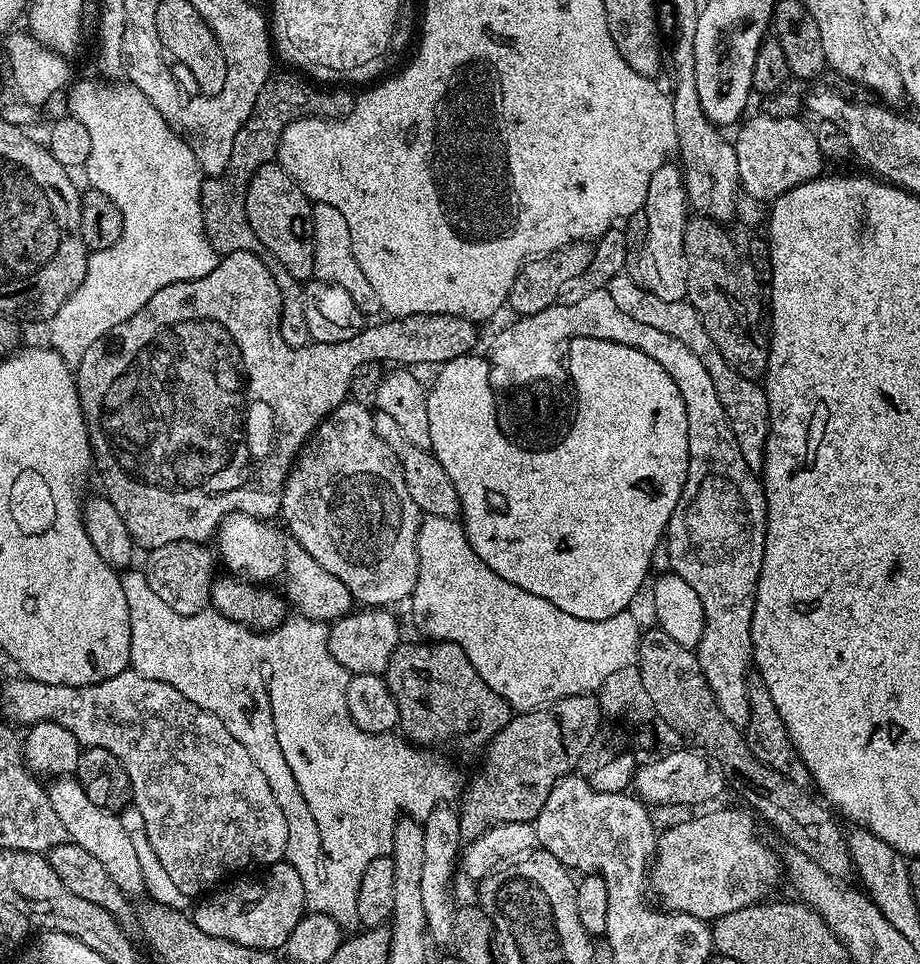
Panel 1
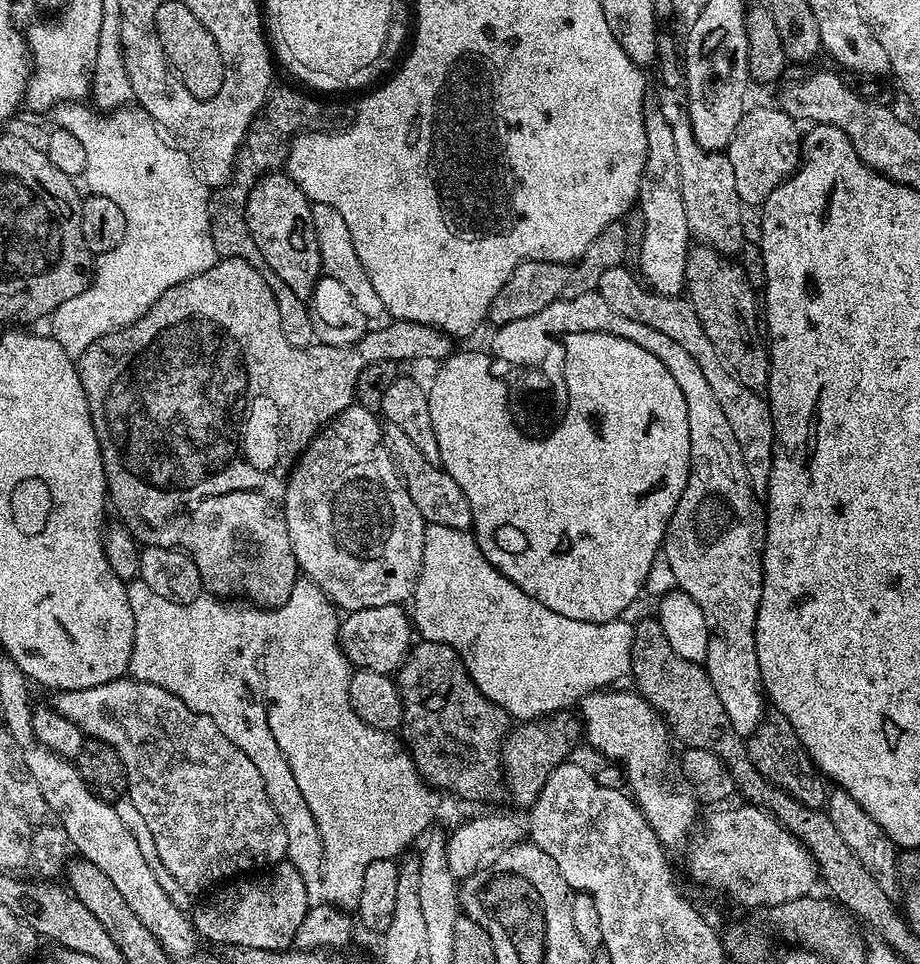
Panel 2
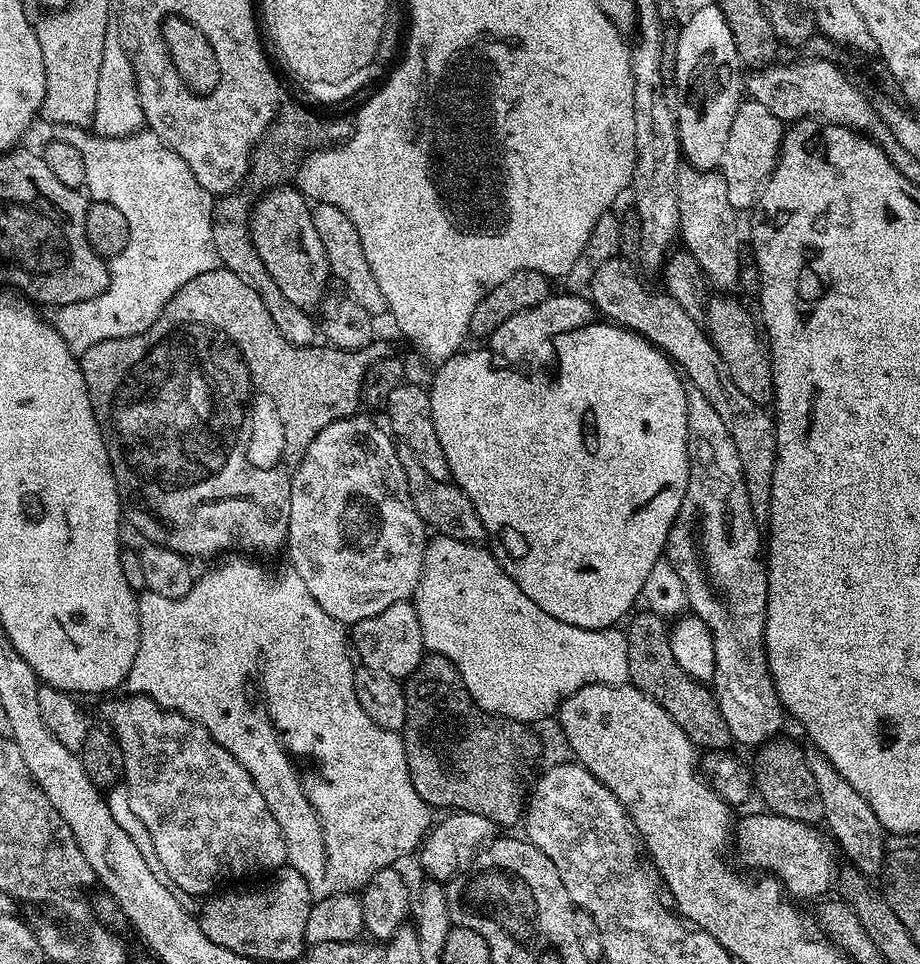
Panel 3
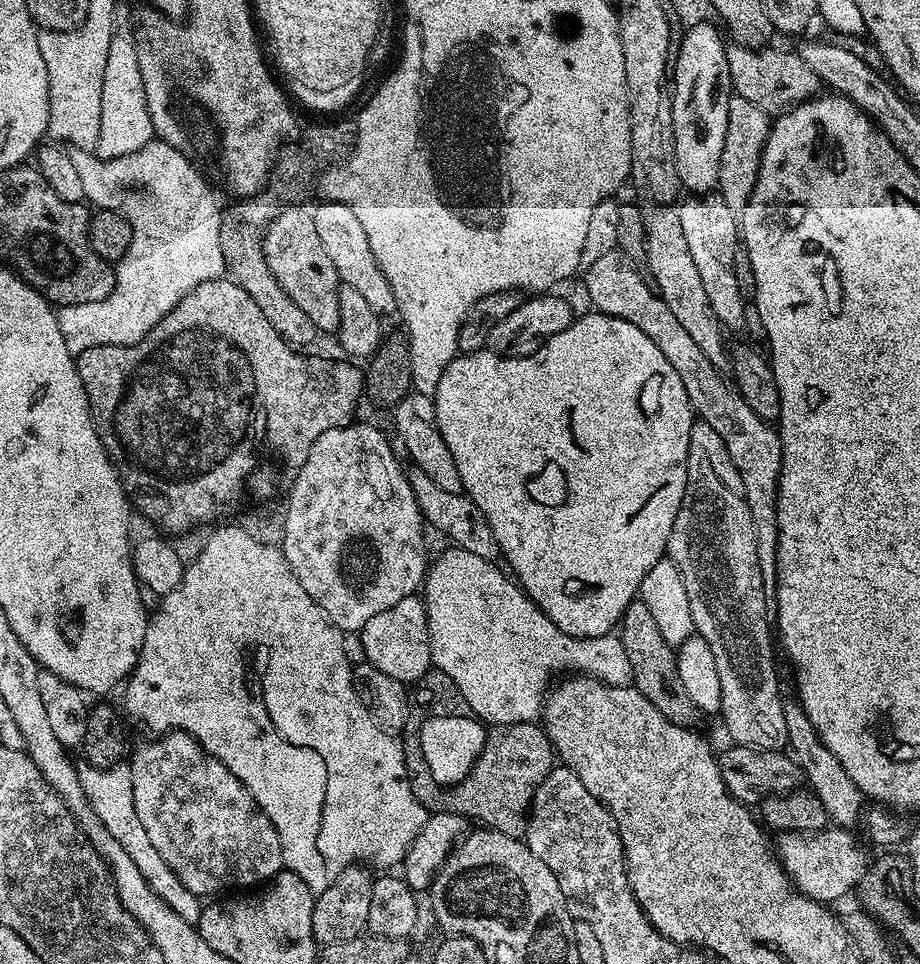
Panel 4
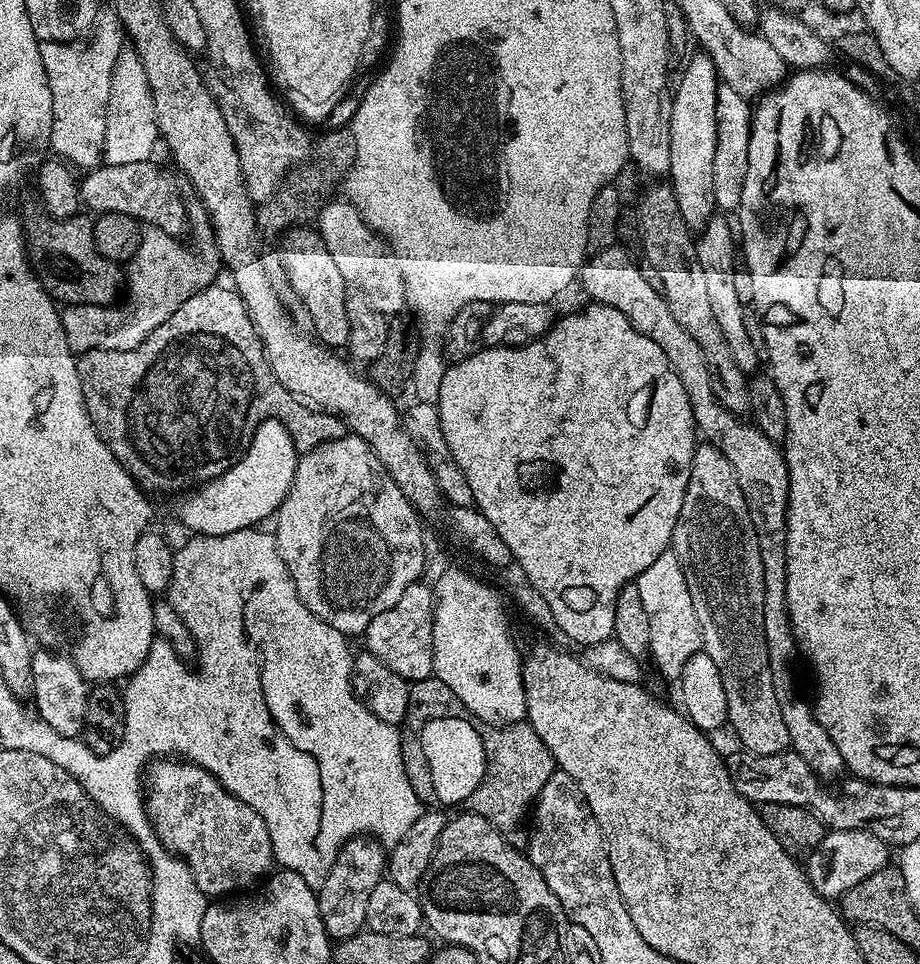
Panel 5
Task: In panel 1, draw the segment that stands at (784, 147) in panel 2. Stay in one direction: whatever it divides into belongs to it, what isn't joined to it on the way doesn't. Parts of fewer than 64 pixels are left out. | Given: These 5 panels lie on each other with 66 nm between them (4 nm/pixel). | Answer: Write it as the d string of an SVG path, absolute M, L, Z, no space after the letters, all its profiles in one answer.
M763 114L751 116L739 125L740 133L734 136L740 186L751 199L757 202L771 202L782 193L816 179L825 171L826 157L821 148L821 141L816 132L812 133L803 124L802 119L771 118Z

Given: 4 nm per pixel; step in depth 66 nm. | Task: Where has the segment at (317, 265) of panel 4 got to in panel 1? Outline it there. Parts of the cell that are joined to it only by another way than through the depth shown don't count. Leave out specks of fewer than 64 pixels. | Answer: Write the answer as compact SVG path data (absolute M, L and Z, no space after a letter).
M279 162L262 165L249 180L245 198L246 218L249 226L254 230L261 249L269 257L276 256L275 263L285 268L295 280L301 282L313 279L312 206L313 201L309 200L307 194L296 185L294 178L286 174L286 170Z

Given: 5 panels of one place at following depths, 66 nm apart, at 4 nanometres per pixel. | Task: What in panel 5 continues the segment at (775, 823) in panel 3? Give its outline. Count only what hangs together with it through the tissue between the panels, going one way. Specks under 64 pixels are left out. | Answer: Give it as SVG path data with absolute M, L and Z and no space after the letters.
M863 828L828 830L817 848L807 853L806 875L819 896L839 898L858 886L858 882L866 882L870 874L878 874L878 870L889 867L888 852L890 845L881 836Z

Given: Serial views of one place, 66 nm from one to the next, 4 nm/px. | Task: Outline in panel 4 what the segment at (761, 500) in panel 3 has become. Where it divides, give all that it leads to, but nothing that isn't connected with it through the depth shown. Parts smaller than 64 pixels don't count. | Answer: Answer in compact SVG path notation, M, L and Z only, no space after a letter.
M619 250L602 254L602 258L598 258L598 262L587 265L585 272L588 273L584 276L584 288L588 291L588 300L592 303L590 305L597 312L604 312L607 316L614 318L622 318L626 322L632 323L633 326L638 326L638 330L642 330L642 334L646 334L646 338L650 338L650 342L654 342L654 346L658 346L658 350L662 350L666 362L670 362L670 366L674 366L678 378L682 378L682 386L686 386L686 394L688 401L692 403L693 413L703 423L709 424L714 430L714 434L718 434L718 438L722 438L722 442L726 442L726 450L730 450L730 458L742 478L742 490L746 494L746 502L750 506L750 518L754 518L754 542L758 545L758 566L762 566L764 589L769 594L775 593L776 547L778 546L776 495L778 494L780 467L782 466L780 433L771 423L763 420L751 410L728 380L724 381L725 377L713 366L710 358L706 358L706 354L702 354L702 349L694 343L694 338L690 338L689 332L678 323L678 318L674 318L674 314L670 314L670 306L666 306L660 293L654 290L653 285L645 279L642 272L642 277L640 277L640 272L636 268L639 267L633 260Z

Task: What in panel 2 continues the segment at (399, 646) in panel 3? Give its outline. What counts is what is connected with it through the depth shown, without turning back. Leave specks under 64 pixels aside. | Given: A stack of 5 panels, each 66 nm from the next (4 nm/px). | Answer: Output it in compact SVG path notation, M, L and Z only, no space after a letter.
M398 604L349 612L340 622L340 649L353 669L365 668L378 674L395 674L400 671L413 643L414 625L409 613Z

